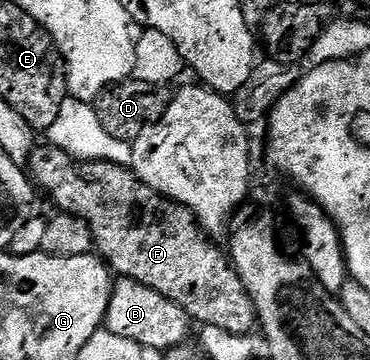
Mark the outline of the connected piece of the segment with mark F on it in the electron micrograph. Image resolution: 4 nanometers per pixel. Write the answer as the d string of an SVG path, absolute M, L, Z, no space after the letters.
M52 146L34 147L27 165L28 175L38 189L53 199L53 204L66 216L83 218L91 226L96 251L107 261L118 277L134 280L159 294L171 298L198 325L214 324L219 330L248 336L258 327L257 311L239 278L239 274L225 256L216 248L208 232L197 222L197 217L187 206L168 200L163 194L151 190L140 180L132 167L111 164L106 160L76 160L71 154Z

